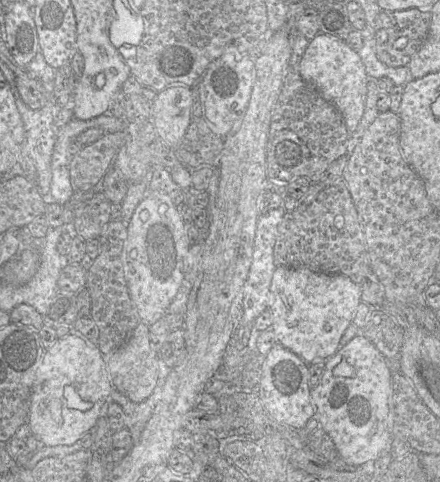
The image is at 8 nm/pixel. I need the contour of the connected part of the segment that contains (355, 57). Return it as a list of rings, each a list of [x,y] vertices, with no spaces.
[[[319,33],[309,42],[303,55],[300,62],[300,75],[336,107],[343,117],[348,132],[354,133],[364,114],[369,80],[359,53],[344,40]]]

